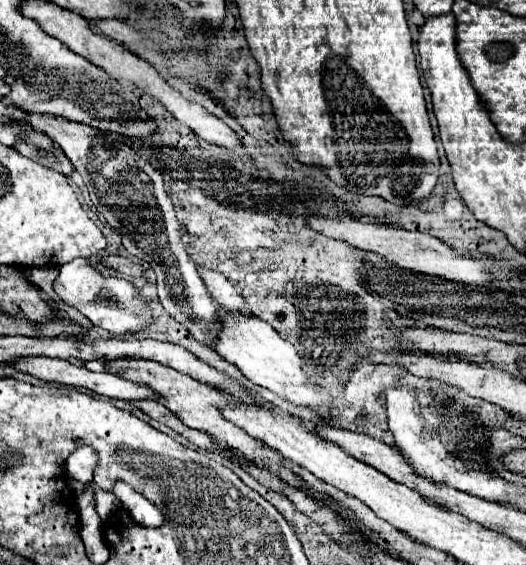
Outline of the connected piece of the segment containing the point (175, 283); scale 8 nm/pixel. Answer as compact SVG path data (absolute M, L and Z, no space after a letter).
M24 111L22 115L24 121L28 121L34 129L46 133L62 147L74 169L84 177L92 205L122 237L124 249L140 261L146 261L154 269L158 297L164 309L186 329L190 329L196 341L214 347L210 345L210 333L214 333L212 327L214 323L218 323L218 305L206 293L206 287L198 277L198 267L194 261L190 261L186 247L180 241L180 223L176 219L174 205L164 191L162 173L156 171L134 149L130 149L122 141L122 137L114 133L106 135L106 131L48 113L42 115Z

